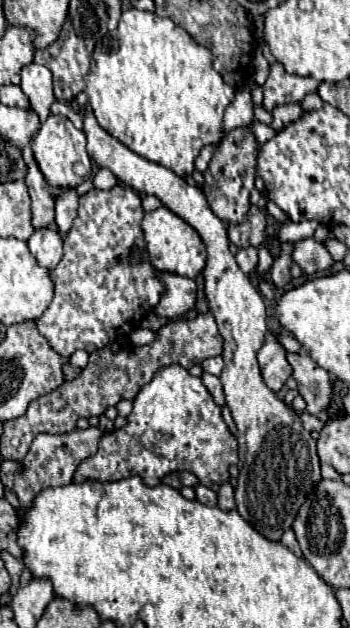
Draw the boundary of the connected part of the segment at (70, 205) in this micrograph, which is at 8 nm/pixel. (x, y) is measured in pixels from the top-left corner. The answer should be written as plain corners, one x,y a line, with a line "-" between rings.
62,190
56,196
56,226
60,234
66,234
72,228
72,220
76,218
78,196
74,190

